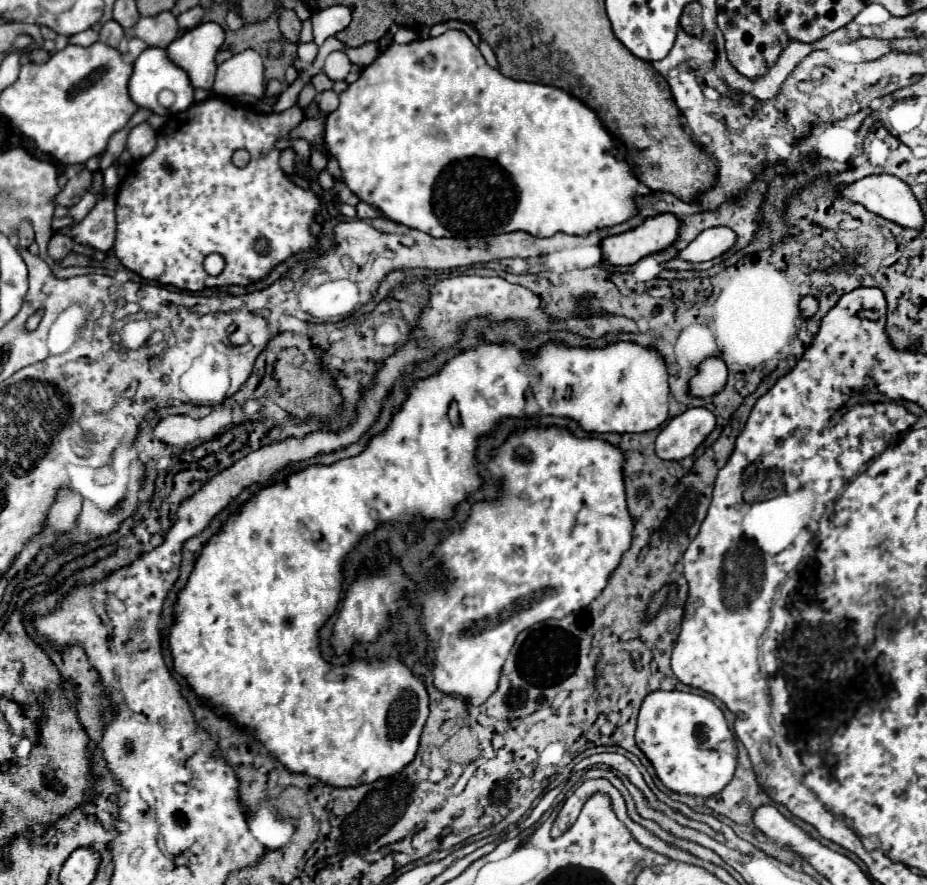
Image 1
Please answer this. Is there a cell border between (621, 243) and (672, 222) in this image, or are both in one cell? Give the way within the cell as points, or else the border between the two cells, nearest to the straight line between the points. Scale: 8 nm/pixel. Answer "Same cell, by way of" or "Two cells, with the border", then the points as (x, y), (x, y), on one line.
Same cell, by way of (647, 234)

